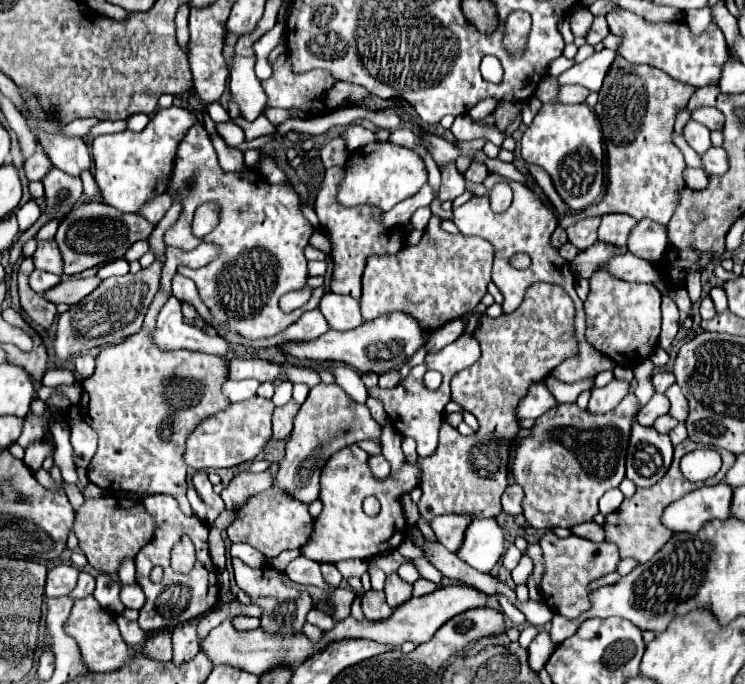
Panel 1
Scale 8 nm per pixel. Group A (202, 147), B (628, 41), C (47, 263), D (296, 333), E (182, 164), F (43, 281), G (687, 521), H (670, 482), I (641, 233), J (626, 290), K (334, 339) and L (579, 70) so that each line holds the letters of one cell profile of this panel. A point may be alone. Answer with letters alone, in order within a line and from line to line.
A E
B
C
D
F
G
H
I
J
K
L

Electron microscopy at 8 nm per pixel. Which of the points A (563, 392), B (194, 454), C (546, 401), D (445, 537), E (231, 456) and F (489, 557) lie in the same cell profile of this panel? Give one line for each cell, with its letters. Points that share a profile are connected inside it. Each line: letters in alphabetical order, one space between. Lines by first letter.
A
B E
C
D
F

